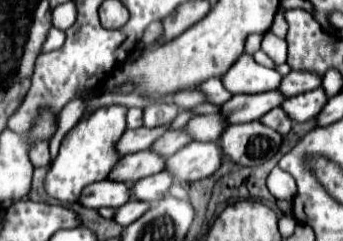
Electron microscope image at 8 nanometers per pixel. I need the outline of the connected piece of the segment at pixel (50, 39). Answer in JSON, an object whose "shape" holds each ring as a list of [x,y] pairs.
{"shape":[[[52,27],[52,29],[48,31],[48,37],[44,39],[44,45],[42,45],[42,53],[46,53],[46,51],[54,51],[54,49],[58,49],[58,47],[60,47],[62,43],[64,43],[64,33]]]}

